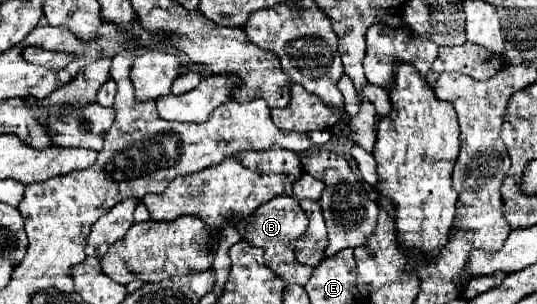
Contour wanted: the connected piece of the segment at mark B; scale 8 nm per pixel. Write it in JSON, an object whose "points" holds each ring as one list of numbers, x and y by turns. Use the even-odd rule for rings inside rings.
{"points":[[277,196,271,202,261,204,249,218,235,224,235,228,241,232,241,238,253,246,259,246,265,250,265,264,285,280,285,284,301,284,309,280,309,274,313,272,311,266,299,264,295,260,295,238,299,238,305,232,305,226,309,220,305,218,305,212,301,210,299,202,291,196]]}

